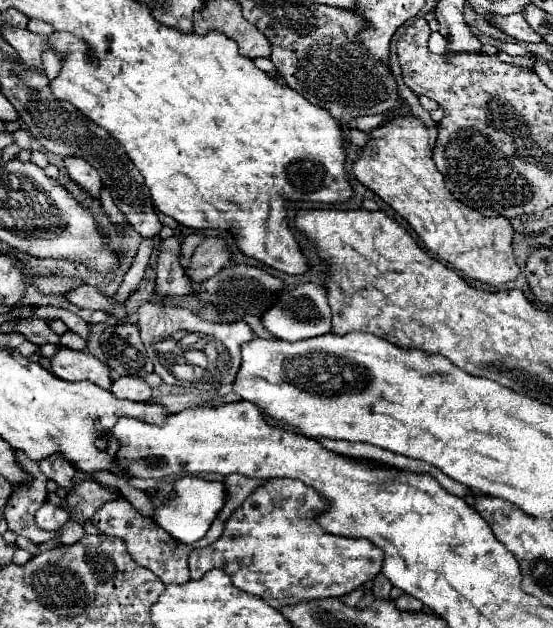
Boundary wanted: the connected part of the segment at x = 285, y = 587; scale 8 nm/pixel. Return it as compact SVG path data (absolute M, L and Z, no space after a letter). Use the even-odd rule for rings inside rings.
M268 479L258 489L254 489L246 501L228 517L224 525L224 533L218 541L208 547L194 549L190 553L190 575L192 579L200 579L206 571L220 567L230 577L232 583L256 597L262 597L268 605L280 609L290 605L292 601L302 599L322 599L322 597L342 597L356 587L372 581L380 569L384 553L372 545L368 539L350 539L326 533L320 525L316 525L314 515L322 509L322 499L314 489L308 489L302 481L292 479Z

